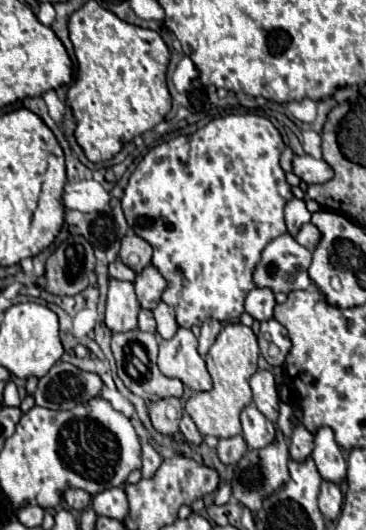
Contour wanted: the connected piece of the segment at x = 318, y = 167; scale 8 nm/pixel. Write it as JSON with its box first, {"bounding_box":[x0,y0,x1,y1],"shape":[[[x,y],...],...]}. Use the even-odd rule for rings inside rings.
{"bounding_box":[293,155,333,185],"shape":[[[301,155],[293,159],[293,173],[301,177],[307,185],[327,183],[333,177],[333,169],[323,159],[313,159],[311,155]]]}

